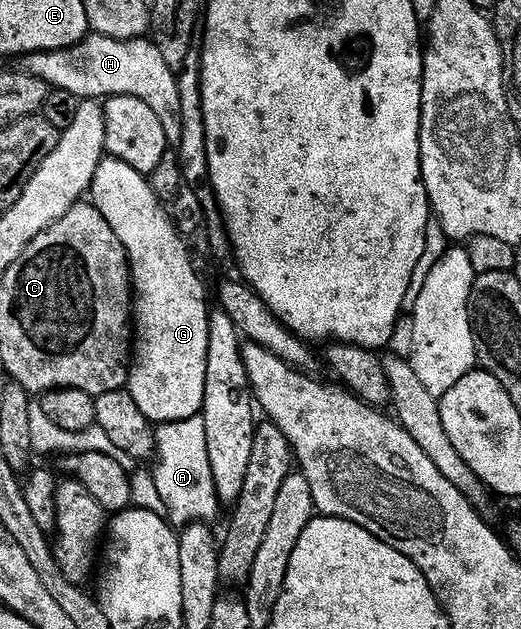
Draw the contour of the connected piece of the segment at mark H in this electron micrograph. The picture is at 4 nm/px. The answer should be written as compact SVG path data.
M88 34L77 45L60 51L36 51L21 59L22 70L45 81L48 88L73 93L79 100L106 100L112 95L137 97L157 113L168 144L181 141L181 100L177 94L176 72L165 65L161 49L150 38L121 41L104 35Z

